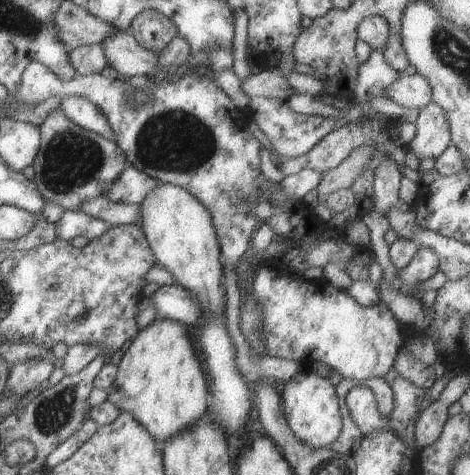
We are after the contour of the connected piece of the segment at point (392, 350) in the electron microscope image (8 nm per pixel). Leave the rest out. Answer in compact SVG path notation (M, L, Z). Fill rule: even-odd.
M272 267L256 269L251 291L263 317L263 344L268 356L304 364L321 361L340 374L342 379L356 382L366 378L383 378L393 367L395 355L402 343L400 322L384 303L364 307L358 305L345 290L334 287L324 279L305 280L296 275L286 277Z

